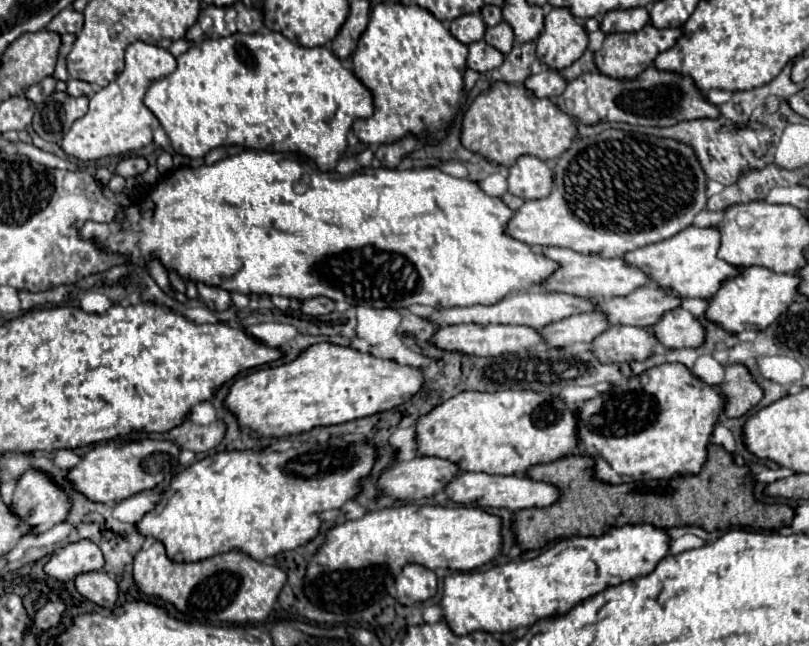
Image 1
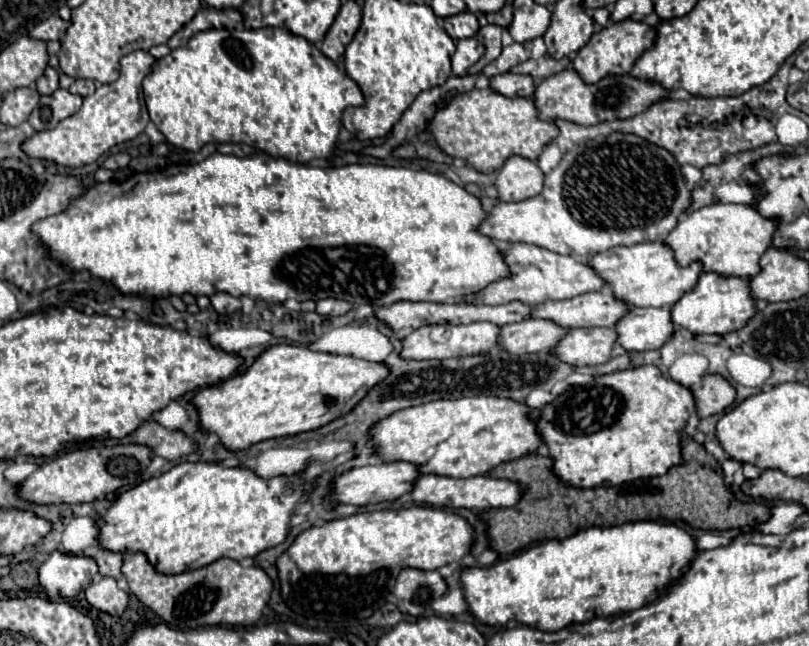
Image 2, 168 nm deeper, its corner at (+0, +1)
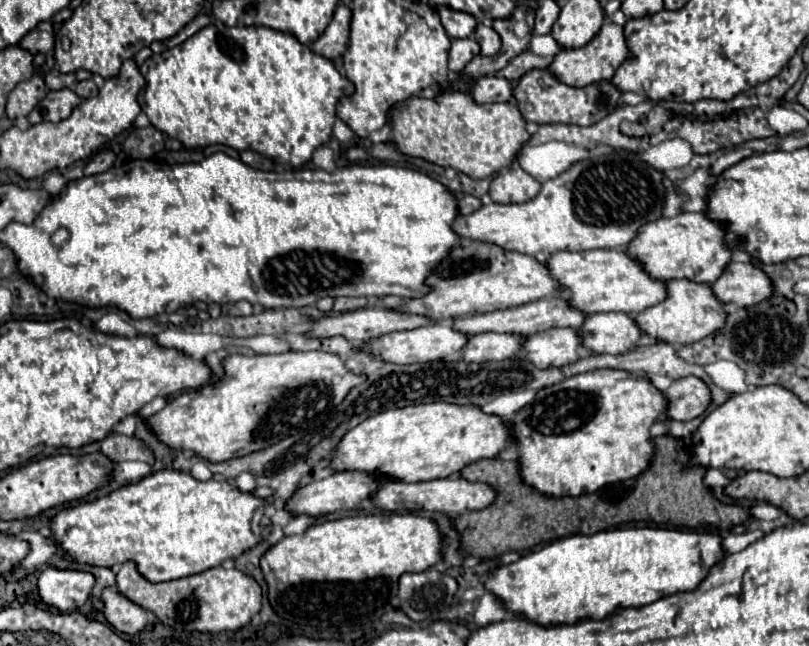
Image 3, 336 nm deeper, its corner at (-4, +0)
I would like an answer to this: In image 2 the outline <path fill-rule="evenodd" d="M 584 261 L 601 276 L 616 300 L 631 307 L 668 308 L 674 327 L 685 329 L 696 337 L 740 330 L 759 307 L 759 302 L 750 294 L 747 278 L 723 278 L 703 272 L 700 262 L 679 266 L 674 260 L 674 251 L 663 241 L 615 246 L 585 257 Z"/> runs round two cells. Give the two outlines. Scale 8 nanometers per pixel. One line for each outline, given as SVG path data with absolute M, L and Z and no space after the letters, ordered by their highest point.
M663 241L634 244L634 246L615 246L610 250L585 257L590 265L605 281L612 296L631 307L670 308L680 300L682 294L694 288L700 274L702 263L694 262L682 267L674 260L672 251Z
M703 272L694 288L682 294L680 300L669 308L669 312L675 328L685 329L696 337L700 337L699 334L704 337L740 330L754 316L758 307L759 302L750 294L747 278L723 278L712 272Z

